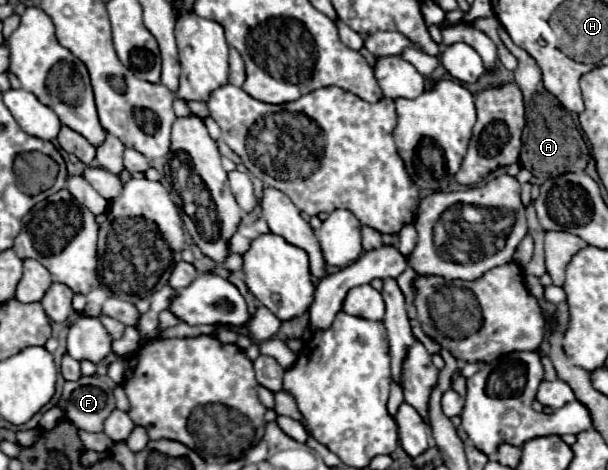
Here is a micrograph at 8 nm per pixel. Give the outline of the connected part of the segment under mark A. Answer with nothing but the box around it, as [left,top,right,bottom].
[502,35,590,179]

